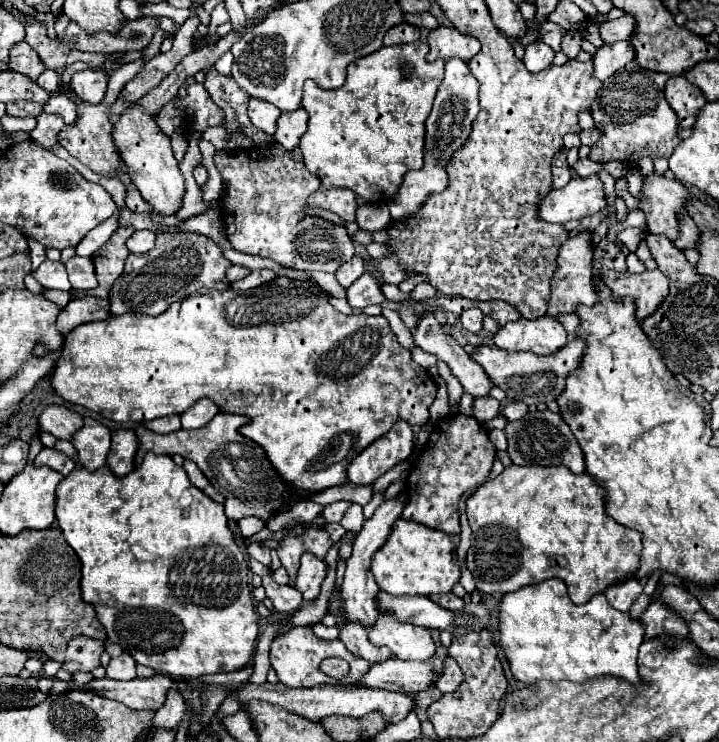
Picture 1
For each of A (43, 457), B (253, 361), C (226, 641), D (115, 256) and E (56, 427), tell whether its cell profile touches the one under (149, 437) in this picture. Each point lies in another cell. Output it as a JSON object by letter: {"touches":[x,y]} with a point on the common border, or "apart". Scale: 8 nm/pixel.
{"A":"apart","B":{"touches":[263,449]},"C":{"touches":[153,453]},"D":"apart","E":"apart"}

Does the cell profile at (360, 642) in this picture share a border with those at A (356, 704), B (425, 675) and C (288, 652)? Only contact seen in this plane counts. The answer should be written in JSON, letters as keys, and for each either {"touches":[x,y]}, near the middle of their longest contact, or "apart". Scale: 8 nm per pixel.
{"A":"apart","B":{"touches":[380,661]},"C":{"touches":[354,653]}}

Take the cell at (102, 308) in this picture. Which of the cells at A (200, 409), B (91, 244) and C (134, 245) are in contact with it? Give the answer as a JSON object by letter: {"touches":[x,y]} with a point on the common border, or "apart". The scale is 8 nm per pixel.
{"A":"apart","B":"apart","C":"apart"}

